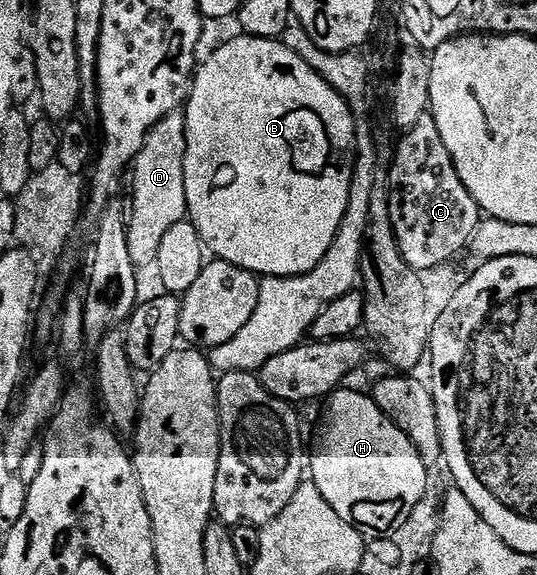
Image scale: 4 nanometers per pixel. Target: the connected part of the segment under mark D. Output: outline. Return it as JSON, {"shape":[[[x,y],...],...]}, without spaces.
{"shape":[[[181,110],[165,115],[146,135],[146,144],[132,164],[134,171],[134,204],[128,207],[128,253],[132,253],[134,266],[143,269],[150,264],[157,264],[160,253],[160,241],[172,225],[187,218],[186,194],[184,193],[184,157],[186,156],[186,117]]]}

